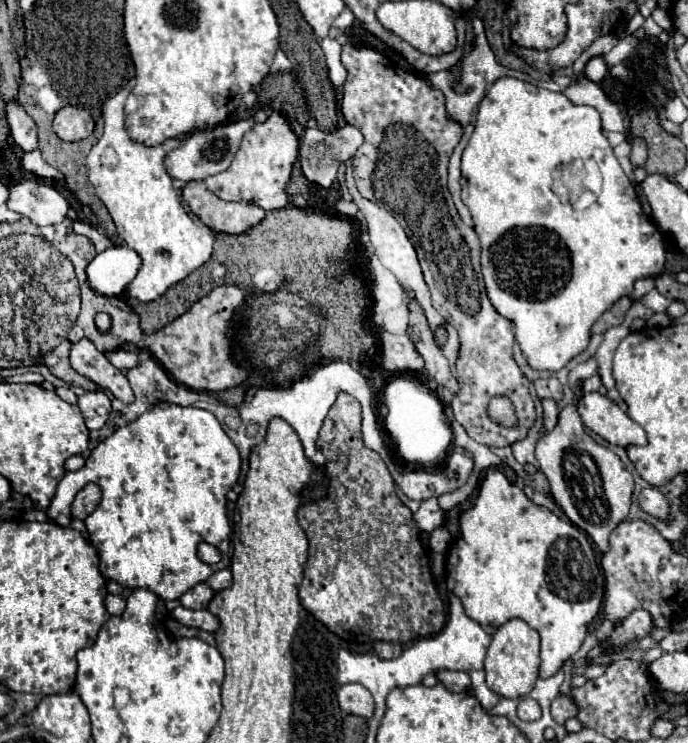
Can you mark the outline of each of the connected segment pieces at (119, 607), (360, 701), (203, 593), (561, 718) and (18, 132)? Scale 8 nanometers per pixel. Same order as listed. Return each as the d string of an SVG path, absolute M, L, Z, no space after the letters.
M108 594L105 598L105 604L111 616L119 616L125 610L126 599L120 597L120 595Z
M355 682L343 684L337 692L337 702L339 702L341 710L345 710L347 714L355 714L355 716L363 716L363 718L373 716L373 706L375 706L373 696L361 684L355 684Z
M197 584L195 588L191 588L189 592L185 592L181 598L179 598L179 602L181 602L181 606L185 606L185 608L207 608L209 606L209 602L211 602L211 598L213 598L213 590L207 586L207 584Z
M559 694L551 704L551 714L559 724L563 724L567 718L577 716L577 712L579 712L579 706L569 694Z
M19 102L7 104L7 122L9 122L15 144L23 152L37 150L37 126Z

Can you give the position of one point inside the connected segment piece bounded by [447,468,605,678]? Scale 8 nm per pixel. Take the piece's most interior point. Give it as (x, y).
(514, 560)

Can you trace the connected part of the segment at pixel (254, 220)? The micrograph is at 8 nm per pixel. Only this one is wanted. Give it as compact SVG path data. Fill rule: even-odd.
M193 180L183 188L183 200L191 212L213 232L243 234L265 218L265 210L249 202L225 202L205 188L201 180Z

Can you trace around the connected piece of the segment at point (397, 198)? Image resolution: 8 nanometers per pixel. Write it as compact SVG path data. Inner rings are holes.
M347 42L343 44L341 58L349 72L345 86L343 86L345 94L341 102L341 112L343 112L345 122L359 128L361 134L365 136L365 144L353 156L357 188L367 200L371 202L379 200L379 204L385 206L395 216L395 220L403 226L403 230L407 232L407 238L417 250L417 258L419 258L425 282L429 286L433 306L447 320L447 324L453 324L457 328L459 338L461 338L461 352L457 360L457 380L461 384L461 392L451 402L455 420L479 444L485 444L489 448L511 446L513 442L521 440L527 434L527 430L533 426L535 408L533 408L533 398L527 388L527 378L523 376L517 362L513 360L513 344L515 344L513 326L507 318L495 312L483 286L483 276L479 270L479 250L481 250L479 238L473 228L465 226L459 220L459 214L451 200L451 192L447 188L447 162L449 162L453 148L461 140L463 128L445 116L447 114L445 100L441 98L443 94L439 90L431 88L423 78L417 78L407 70L391 66L391 62L385 56L381 56L377 50ZM493 396L507 396L513 402L517 426L505 428L505 426L495 424L489 418L487 406Z

